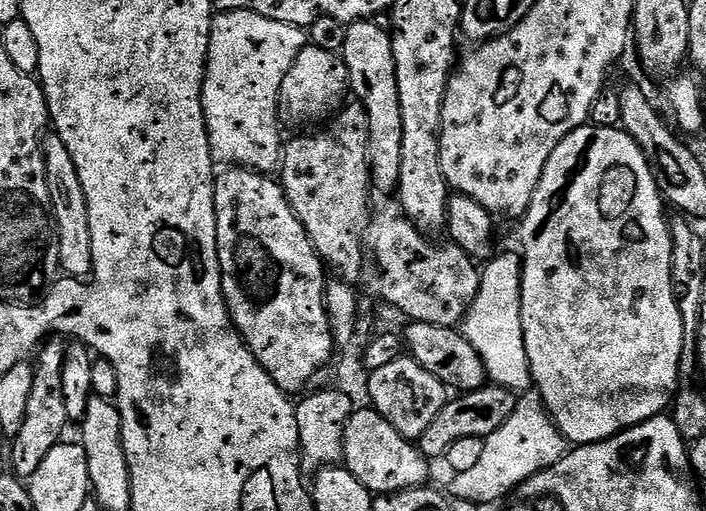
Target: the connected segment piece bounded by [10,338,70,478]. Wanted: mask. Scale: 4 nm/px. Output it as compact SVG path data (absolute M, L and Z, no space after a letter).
M56 338L49 339L39 349L38 355L34 360L34 367L36 369L34 386L30 390L30 402L26 402L26 412L22 428L10 440L10 444L12 444L11 471L21 478L29 478L34 474L51 448L61 443L64 436L62 435L64 427L69 427L70 424L66 412L66 402L62 394L62 370L66 357L66 348L65 345L62 346L59 342L61 343Z

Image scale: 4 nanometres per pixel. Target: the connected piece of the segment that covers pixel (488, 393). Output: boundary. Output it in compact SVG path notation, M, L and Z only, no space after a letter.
M493 383L473 392L456 394L453 397L453 400L451 397L445 402L442 410L438 410L438 418L434 418L434 422L430 422L430 426L426 426L426 430L420 435L418 449L425 458L443 457L450 445L458 442L458 438L474 438L475 436L485 438L494 434L510 417L518 399L513 389L501 388L500 385Z

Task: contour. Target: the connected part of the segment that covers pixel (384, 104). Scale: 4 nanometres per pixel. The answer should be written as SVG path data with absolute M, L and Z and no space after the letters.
M358 20L349 24L344 30L344 46L342 49L344 65L348 71L348 87L351 95L366 110L368 123L368 170L372 174L372 186L378 193L391 193L398 182L398 166L402 166L402 106L398 102L398 86L400 80L394 74L394 56L392 39L372 20Z

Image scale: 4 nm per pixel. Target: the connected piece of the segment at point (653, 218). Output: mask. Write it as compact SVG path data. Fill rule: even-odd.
M585 126L566 134L562 142L554 146L554 154L550 154L542 170L542 178L534 190L530 206L522 213L522 219L519 221L519 251L522 253L522 263L518 323L528 359L527 375L532 376L533 382L536 383L534 388L539 393L539 400L544 404L558 432L572 446L597 444L624 432L627 428L633 428L635 424L661 415L673 403L682 380L680 356L686 347L686 337L684 319L680 317L680 305L674 292L672 296L672 238L670 224L664 221L666 204L661 197L658 180L650 167L645 149L641 148L633 137L631 140L626 133L620 131L619 127Z

